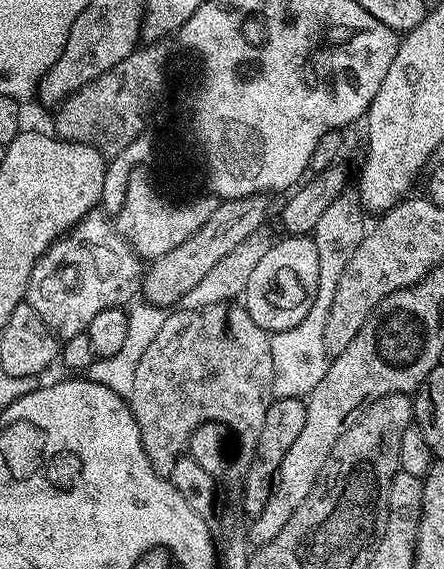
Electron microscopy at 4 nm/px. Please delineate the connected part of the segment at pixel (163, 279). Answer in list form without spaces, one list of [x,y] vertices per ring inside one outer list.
[[[263,194],[221,200],[216,211],[212,213],[211,220],[208,220],[203,228],[199,228],[177,248],[172,248],[171,252],[148,263],[140,288],[144,301],[166,308],[176,307],[182,298],[187,296],[187,292],[191,291],[191,288],[194,288],[223,256],[231,252],[232,248],[238,247],[251,232],[266,225],[269,201],[270,199]]]

